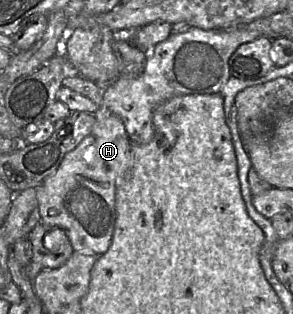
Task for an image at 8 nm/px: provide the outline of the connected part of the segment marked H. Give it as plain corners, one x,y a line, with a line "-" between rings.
99,109
95,119
91,133
65,155
57,170
43,181
36,192
41,222
64,230
73,250
85,255
102,255
110,247
116,220
116,189
131,162
131,141
122,120
103,109

